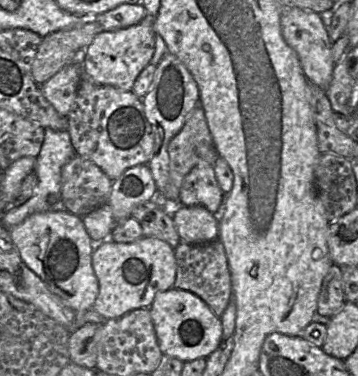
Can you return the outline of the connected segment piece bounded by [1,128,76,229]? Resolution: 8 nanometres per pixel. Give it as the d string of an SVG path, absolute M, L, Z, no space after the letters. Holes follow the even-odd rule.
M52 128L45 129L44 141L39 154L36 156L34 167L34 172L37 176L37 186L35 187L32 196L25 203L19 206L11 205L5 211L1 219L3 227L10 229L35 213L66 210L61 198L61 171L63 166L69 162L75 154L76 153L67 130L55 130ZM50 195L55 196L56 202L54 204L50 204L47 200Z

